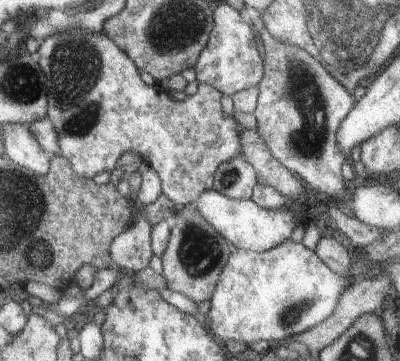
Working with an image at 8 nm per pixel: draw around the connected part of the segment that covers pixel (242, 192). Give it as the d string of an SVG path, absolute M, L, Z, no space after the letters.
M243 156L225 160L215 172L213 190L231 200L251 200L253 188L257 188L257 172Z

